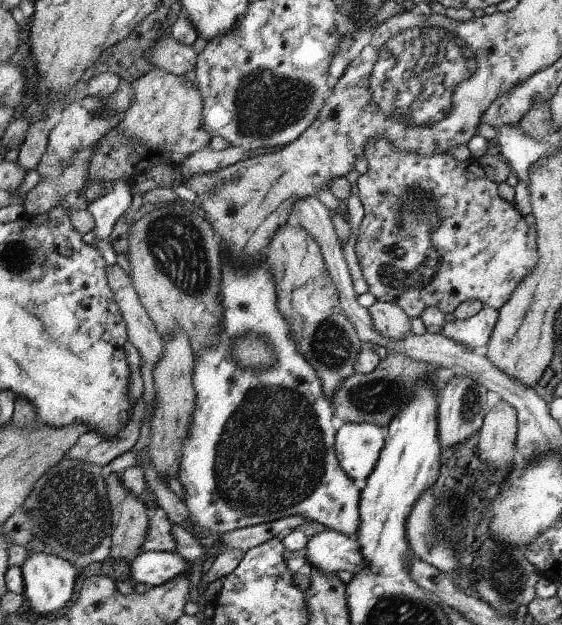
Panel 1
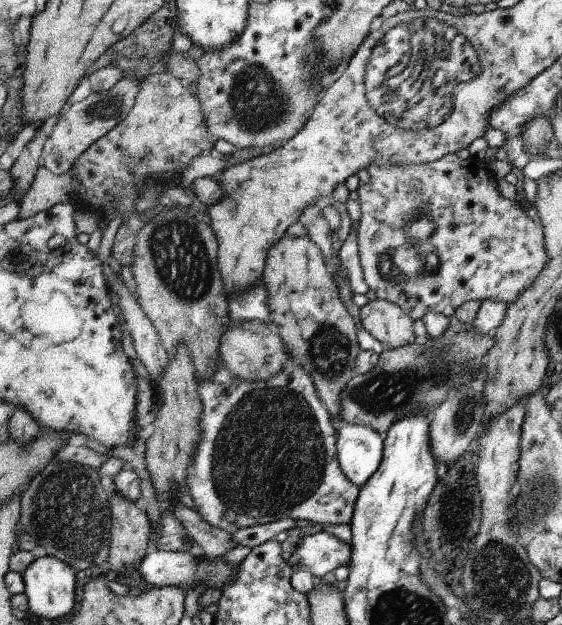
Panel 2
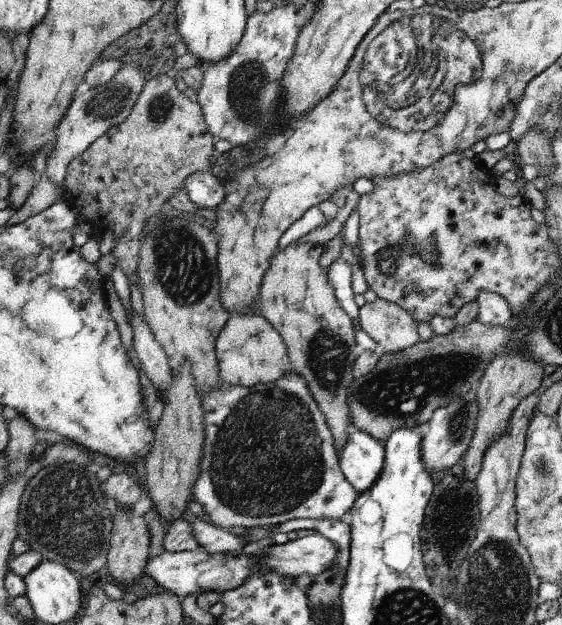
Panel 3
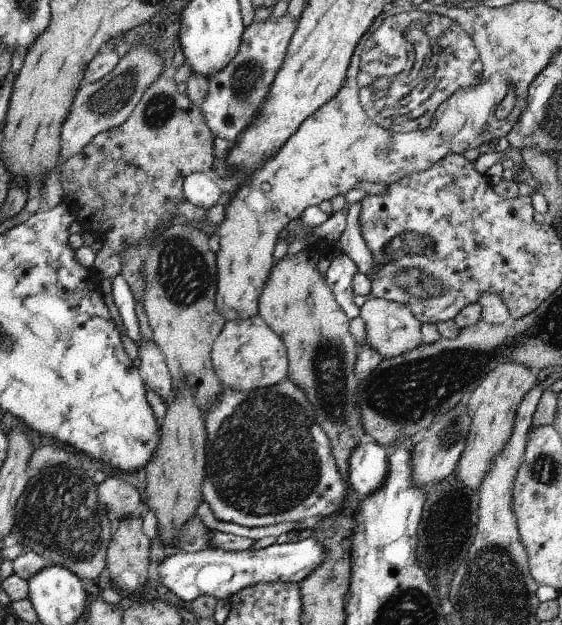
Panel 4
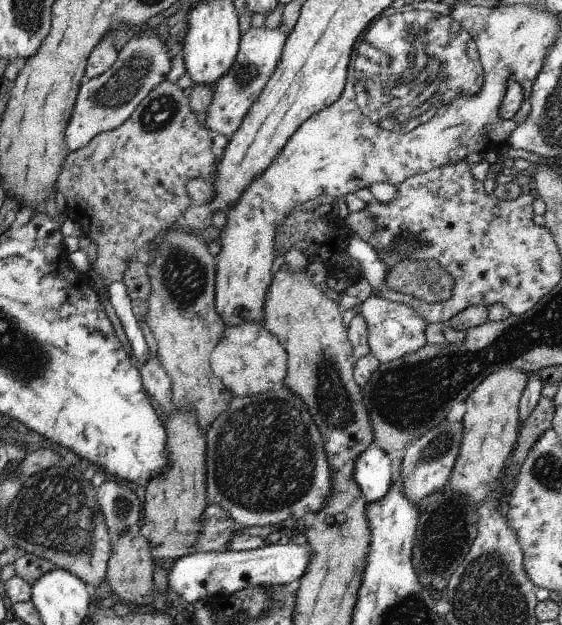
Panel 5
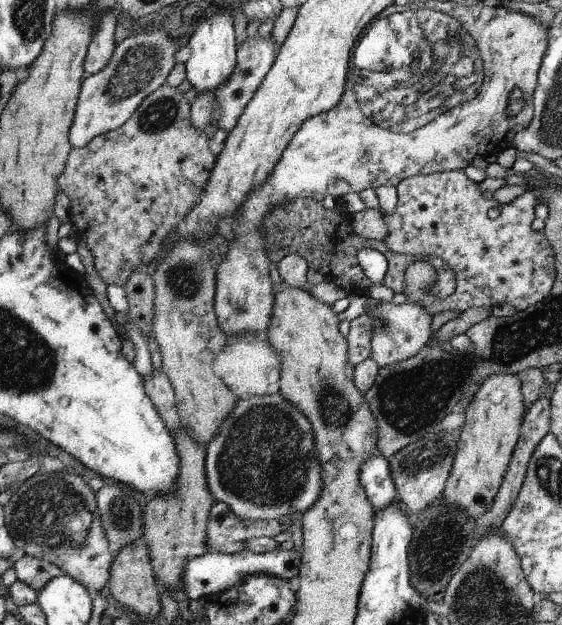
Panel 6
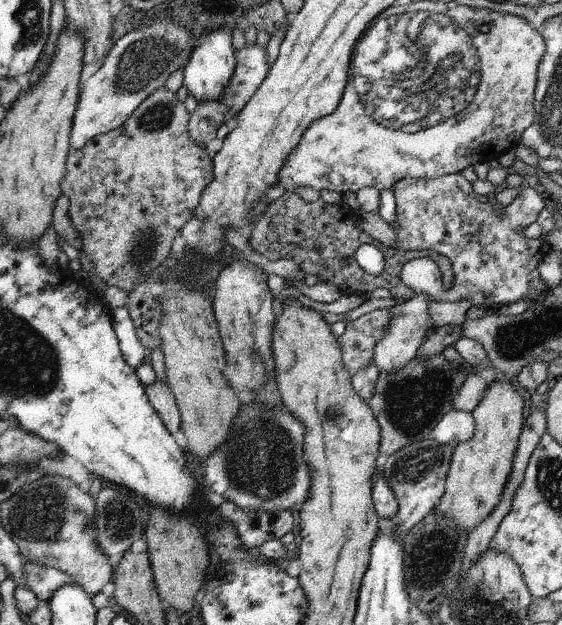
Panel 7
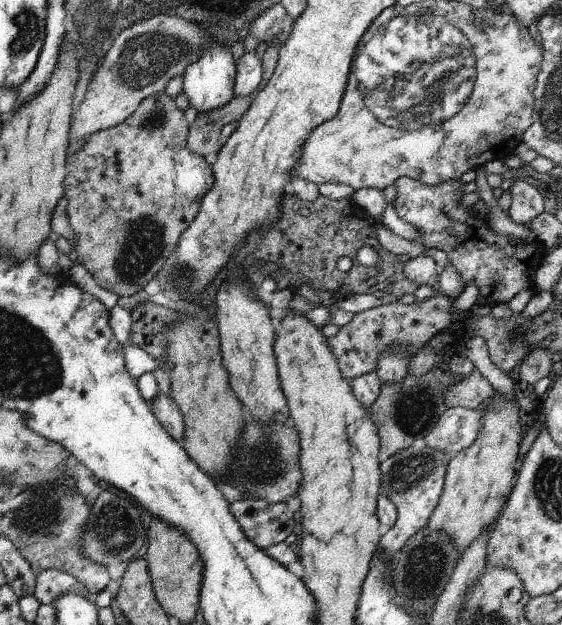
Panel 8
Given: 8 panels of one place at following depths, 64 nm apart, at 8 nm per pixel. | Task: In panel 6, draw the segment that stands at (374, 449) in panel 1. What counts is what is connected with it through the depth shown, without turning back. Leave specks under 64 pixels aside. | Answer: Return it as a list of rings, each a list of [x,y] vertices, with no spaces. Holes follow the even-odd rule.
[[[377,452],[376,456],[368,458],[360,470],[362,488],[372,503],[375,512],[388,508],[397,502],[397,494],[393,476],[390,476],[390,466],[387,458]]]

